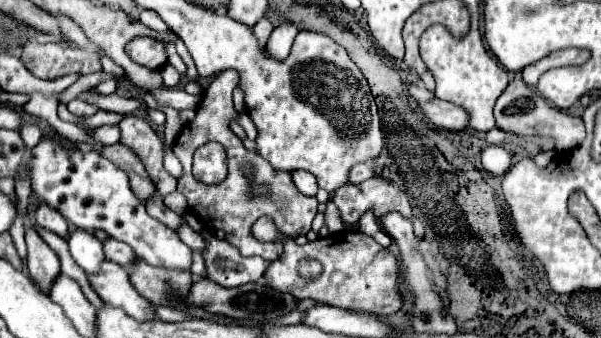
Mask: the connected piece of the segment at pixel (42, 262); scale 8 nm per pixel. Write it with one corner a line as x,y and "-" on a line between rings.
35,229
25,233
27,241
27,269
31,279
41,287
43,293
49,295
51,283
61,275
59,257
49,249
49,245
39,237

